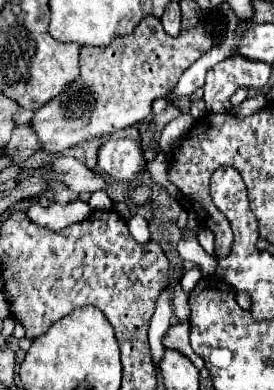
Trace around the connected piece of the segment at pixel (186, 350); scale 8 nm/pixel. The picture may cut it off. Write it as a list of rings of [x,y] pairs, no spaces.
[[[176,323],[170,325],[170,329],[166,331],[166,335],[162,337],[162,345],[166,349],[176,349],[180,353],[184,353],[188,359],[192,359],[192,363],[196,365],[196,369],[204,367],[204,361],[192,351],[190,341],[188,341],[188,333],[190,333],[190,325],[188,323]]]

